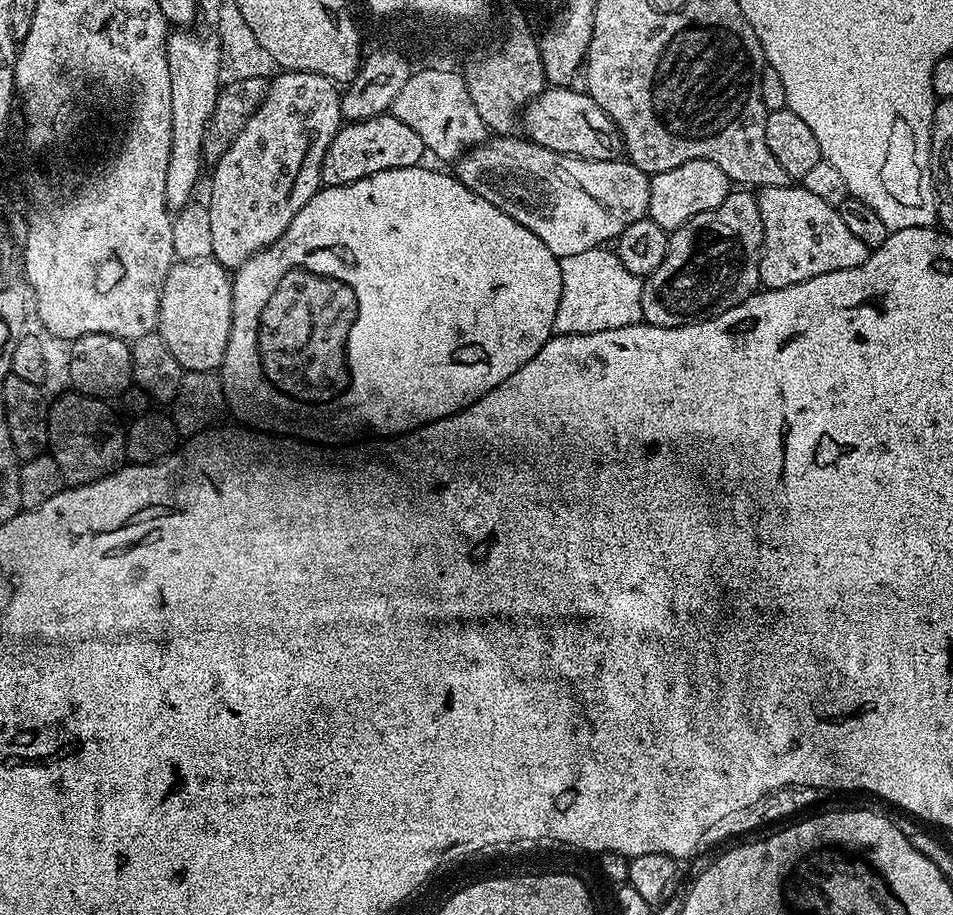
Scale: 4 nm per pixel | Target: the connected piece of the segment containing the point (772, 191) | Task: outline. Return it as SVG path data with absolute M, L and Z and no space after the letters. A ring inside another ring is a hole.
M792 182L786 186L759 189L755 193L755 198L758 202L758 210L762 214L764 227L764 252L760 256L760 282L765 289L794 286L810 278L818 278L818 274L830 274L834 270L850 270L866 262L870 249L858 238L854 238L854 234L846 227L846 222L842 222L842 214L837 205L822 202L822 198L810 194L810 190Z

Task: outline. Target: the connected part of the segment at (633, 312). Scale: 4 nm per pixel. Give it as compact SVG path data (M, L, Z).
M611 247L591 248L582 250L582 254L563 257L560 269L562 298L558 302L558 314L554 314L552 331L555 335L594 334L598 330L618 330L622 326L634 326L643 321L644 280L630 274Z

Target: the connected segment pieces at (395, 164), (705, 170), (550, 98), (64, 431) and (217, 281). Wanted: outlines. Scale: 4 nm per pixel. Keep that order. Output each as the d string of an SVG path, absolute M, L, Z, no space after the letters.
M385 114L369 120L354 120L341 126L334 136L334 142L330 142L320 178L328 186L349 184L382 170L417 167L423 161L420 160L423 156L426 156L426 149L418 130L412 130L397 116Z
M705 160L682 162L682 166L674 166L674 170L658 172L651 177L648 216L663 228L669 230L681 228L690 218L722 206L729 191L728 176L714 162Z
M548 86L542 94L538 94L535 100L531 100L525 106L522 113L522 128L527 139L533 140L538 146L546 146L546 150L554 150L571 156L581 156L587 160L619 160L624 149L624 139L620 136L618 126L610 118L598 102L589 96L587 91L575 92L572 86Z
M80 390L71 391L58 397L53 404L51 401L50 411L46 416L47 443L52 444L50 454L58 462L60 475L65 481L73 485L89 484L113 471L121 463L126 440L122 435L122 428L116 425L111 410L100 401L103 399Z
M176 260L166 274L160 309L158 310L158 334L163 337L168 349L180 363L180 367L190 372L211 372L219 369L224 362L226 342L230 342L230 326L232 325L232 276L229 269L222 267L216 260Z

